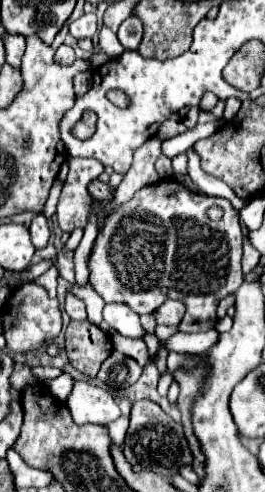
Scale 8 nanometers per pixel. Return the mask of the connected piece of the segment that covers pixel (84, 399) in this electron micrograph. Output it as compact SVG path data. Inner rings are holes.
M75 379L73 389L65 401L65 405L71 411L71 417L77 425L87 425L87 423L97 423L97 425L109 425L115 421L121 411L103 387L91 385L89 381Z

